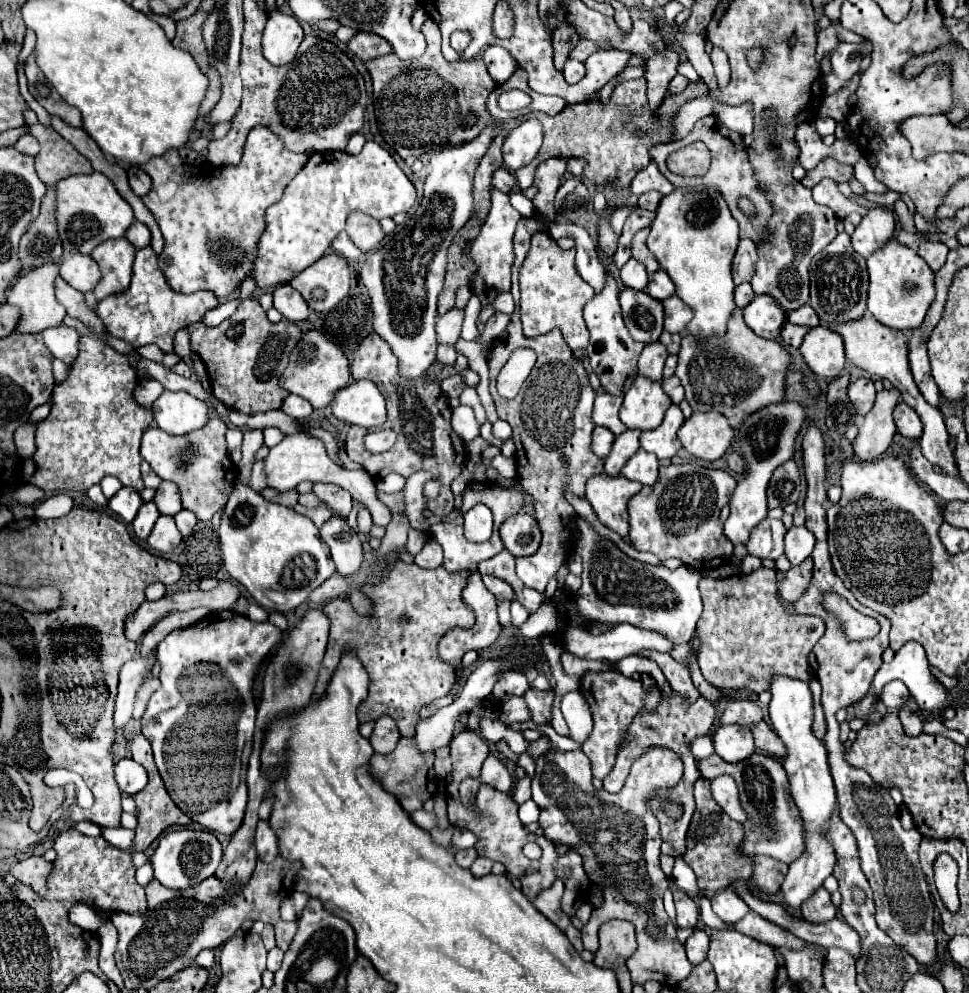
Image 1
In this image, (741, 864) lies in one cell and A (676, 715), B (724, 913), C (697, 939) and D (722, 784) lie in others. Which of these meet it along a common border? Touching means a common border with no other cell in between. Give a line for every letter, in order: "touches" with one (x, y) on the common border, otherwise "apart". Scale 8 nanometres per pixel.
A: touches (692, 814)
B: touches (719, 890)
C: apart
D: touches (720, 806)

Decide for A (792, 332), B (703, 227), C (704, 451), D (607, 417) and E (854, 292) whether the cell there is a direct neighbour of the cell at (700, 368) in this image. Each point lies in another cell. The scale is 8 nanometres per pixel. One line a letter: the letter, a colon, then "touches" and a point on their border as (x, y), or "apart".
A: touches (784, 343)
B: touches (713, 336)
C: touches (720, 414)
D: apart
E: apart

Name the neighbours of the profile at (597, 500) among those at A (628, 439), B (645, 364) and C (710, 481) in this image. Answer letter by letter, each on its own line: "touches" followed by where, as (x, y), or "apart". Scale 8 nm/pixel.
A: touches (611, 475)
B: apart
C: touches (628, 511)

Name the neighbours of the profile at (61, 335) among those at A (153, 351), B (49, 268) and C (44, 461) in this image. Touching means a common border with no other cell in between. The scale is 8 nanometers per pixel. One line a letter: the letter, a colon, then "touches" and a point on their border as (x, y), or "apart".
A: apart
B: touches (50, 327)
C: touches (77, 349)

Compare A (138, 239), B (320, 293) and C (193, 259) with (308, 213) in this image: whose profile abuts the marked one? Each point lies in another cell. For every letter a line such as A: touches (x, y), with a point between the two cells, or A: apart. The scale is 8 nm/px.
A: apart
B: touches (309, 264)
C: touches (264, 217)

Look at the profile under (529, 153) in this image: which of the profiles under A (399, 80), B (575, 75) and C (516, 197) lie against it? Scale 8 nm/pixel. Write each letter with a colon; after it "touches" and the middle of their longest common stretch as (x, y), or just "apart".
A: touches (516, 127)
B: apart
C: apart

